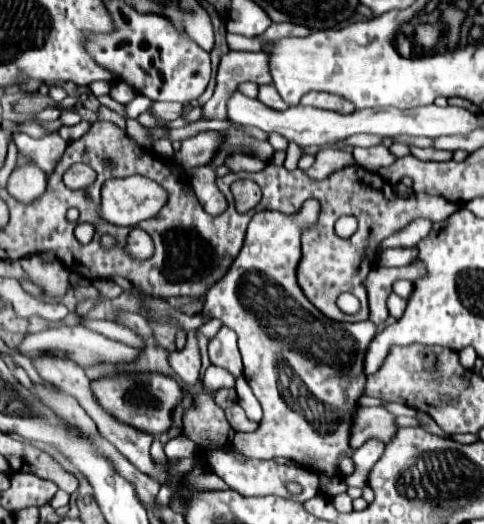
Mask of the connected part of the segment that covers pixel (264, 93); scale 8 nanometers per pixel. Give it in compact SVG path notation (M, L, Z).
M260 86L260 88L258 88L258 100L260 100L262 104L274 108L274 110L286 110L286 108L288 108L288 106L282 102L282 98L278 96L278 92L276 92L274 86Z

